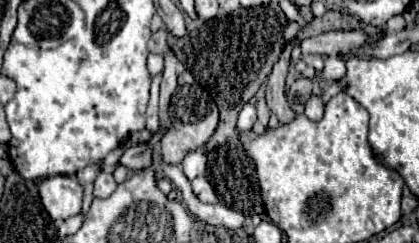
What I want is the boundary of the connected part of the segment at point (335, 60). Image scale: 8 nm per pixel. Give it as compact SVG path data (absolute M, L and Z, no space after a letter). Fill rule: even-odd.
M325 57L325 65L321 69L321 79L337 81L345 75L345 63L341 57Z

